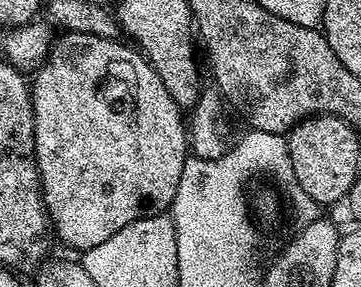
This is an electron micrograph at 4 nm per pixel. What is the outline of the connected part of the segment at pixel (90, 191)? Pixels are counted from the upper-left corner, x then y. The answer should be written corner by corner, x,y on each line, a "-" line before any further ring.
69,31
60,34
54,40
54,50
43,60
34,72
31,88
31,104
35,114
35,160
39,170
39,180
43,186
43,200
47,206
47,214
51,216
54,234
63,243
76,247
84,253
94,246
109,240
119,229
125,228
130,222
147,215
158,215
166,212
177,193
177,185
181,185
181,169
185,169
185,161
189,154
188,124
185,122
185,111
169,97
169,89
165,89
165,81
152,68
146,58
134,46
119,39
106,39
89,33

